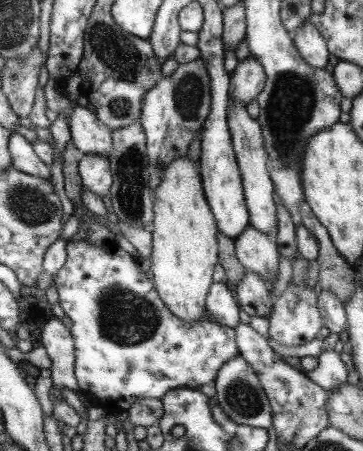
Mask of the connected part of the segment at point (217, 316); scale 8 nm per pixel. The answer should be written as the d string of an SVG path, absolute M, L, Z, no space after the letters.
M214 281L212 283L206 310L209 312L211 319L217 324L233 328L239 325L240 306L225 282Z

